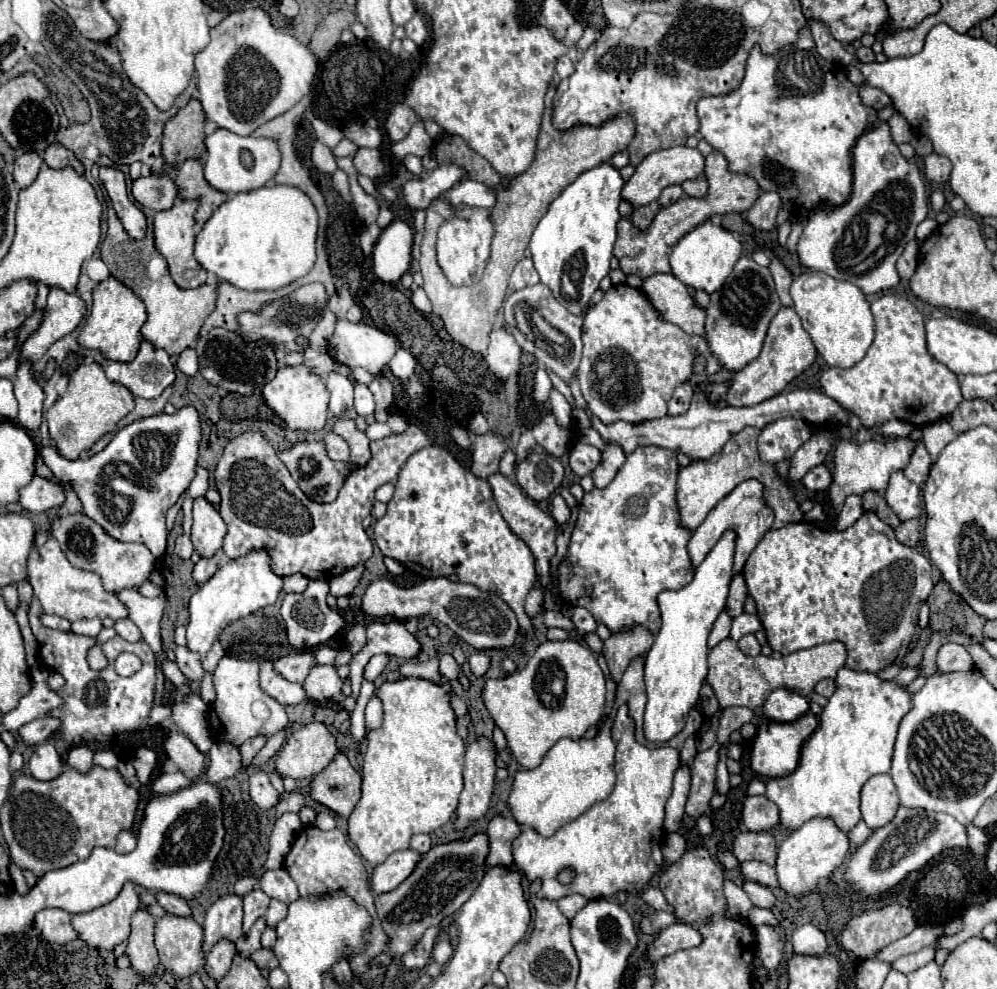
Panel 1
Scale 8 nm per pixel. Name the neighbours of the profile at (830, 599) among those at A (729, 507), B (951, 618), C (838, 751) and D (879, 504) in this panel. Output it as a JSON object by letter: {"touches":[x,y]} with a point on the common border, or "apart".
{"A":{"touches":[754,550]},"B":{"touches":[930,592]},"C":{"touches":[860,671]},"D":{"touches":[879,518]}}

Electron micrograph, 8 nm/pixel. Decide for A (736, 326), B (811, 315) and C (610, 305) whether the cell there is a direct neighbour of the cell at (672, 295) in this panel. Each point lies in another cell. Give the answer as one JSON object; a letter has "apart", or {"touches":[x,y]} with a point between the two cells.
{"A":{"touches":[703,322]},"B":"apart","C":{"touches":[680,327]}}

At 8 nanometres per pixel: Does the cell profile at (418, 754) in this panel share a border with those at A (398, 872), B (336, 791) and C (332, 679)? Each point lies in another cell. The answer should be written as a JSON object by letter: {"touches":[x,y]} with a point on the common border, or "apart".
{"A":{"touches":[390,854]},"B":{"touches":[359,799]},"C":"apart"}

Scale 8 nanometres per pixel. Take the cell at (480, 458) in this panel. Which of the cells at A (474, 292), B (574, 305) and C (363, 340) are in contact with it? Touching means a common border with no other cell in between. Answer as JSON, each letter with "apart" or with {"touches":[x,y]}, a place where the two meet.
{"A":"apart","B":"apart","C":"apart"}

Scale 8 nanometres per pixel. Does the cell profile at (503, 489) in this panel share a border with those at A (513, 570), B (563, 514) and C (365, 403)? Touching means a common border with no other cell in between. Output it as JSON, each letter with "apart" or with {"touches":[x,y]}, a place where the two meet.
{"A":{"touches":[512,531]},"B":{"touches":[552,517]},"C":"apart"}

